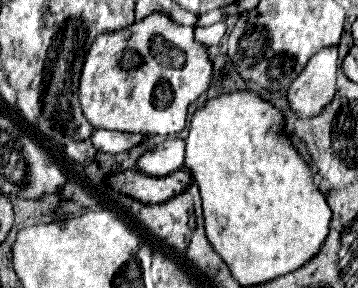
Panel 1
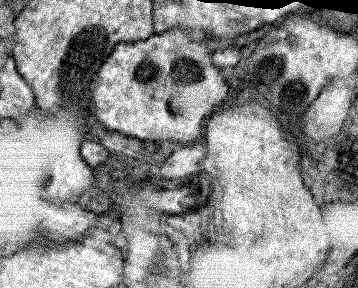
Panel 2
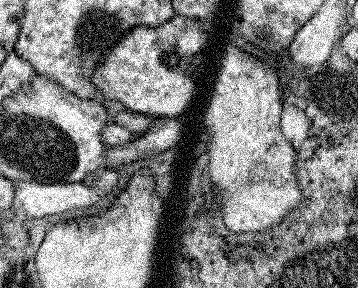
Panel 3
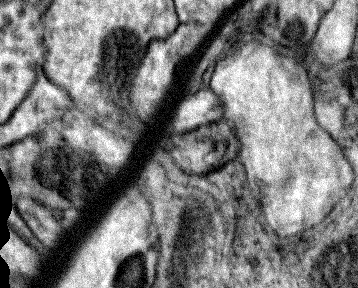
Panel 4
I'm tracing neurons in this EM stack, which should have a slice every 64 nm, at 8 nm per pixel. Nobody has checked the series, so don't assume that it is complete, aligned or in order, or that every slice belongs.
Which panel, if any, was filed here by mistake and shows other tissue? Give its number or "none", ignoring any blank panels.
none

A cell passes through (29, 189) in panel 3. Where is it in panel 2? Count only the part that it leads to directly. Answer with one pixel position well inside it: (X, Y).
(58, 223)

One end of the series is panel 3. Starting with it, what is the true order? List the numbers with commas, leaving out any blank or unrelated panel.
3, 4, 2, 1

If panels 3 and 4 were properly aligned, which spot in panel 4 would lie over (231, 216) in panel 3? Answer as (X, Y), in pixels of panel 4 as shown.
(279, 210)

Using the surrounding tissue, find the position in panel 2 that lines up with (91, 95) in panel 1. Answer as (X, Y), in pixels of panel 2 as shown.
(108, 100)

